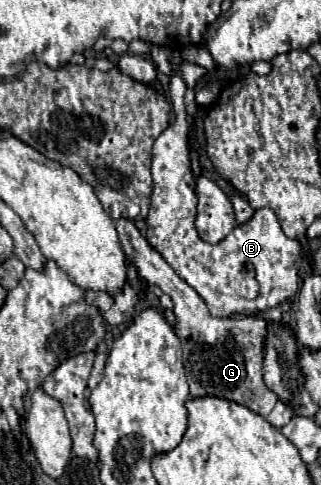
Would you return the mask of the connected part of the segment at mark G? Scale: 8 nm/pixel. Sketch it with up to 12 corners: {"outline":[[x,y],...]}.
{"outline":[[133,221],[117,233],[139,275],[173,299],[191,397],[267,417],[267,321],[213,317]]}

